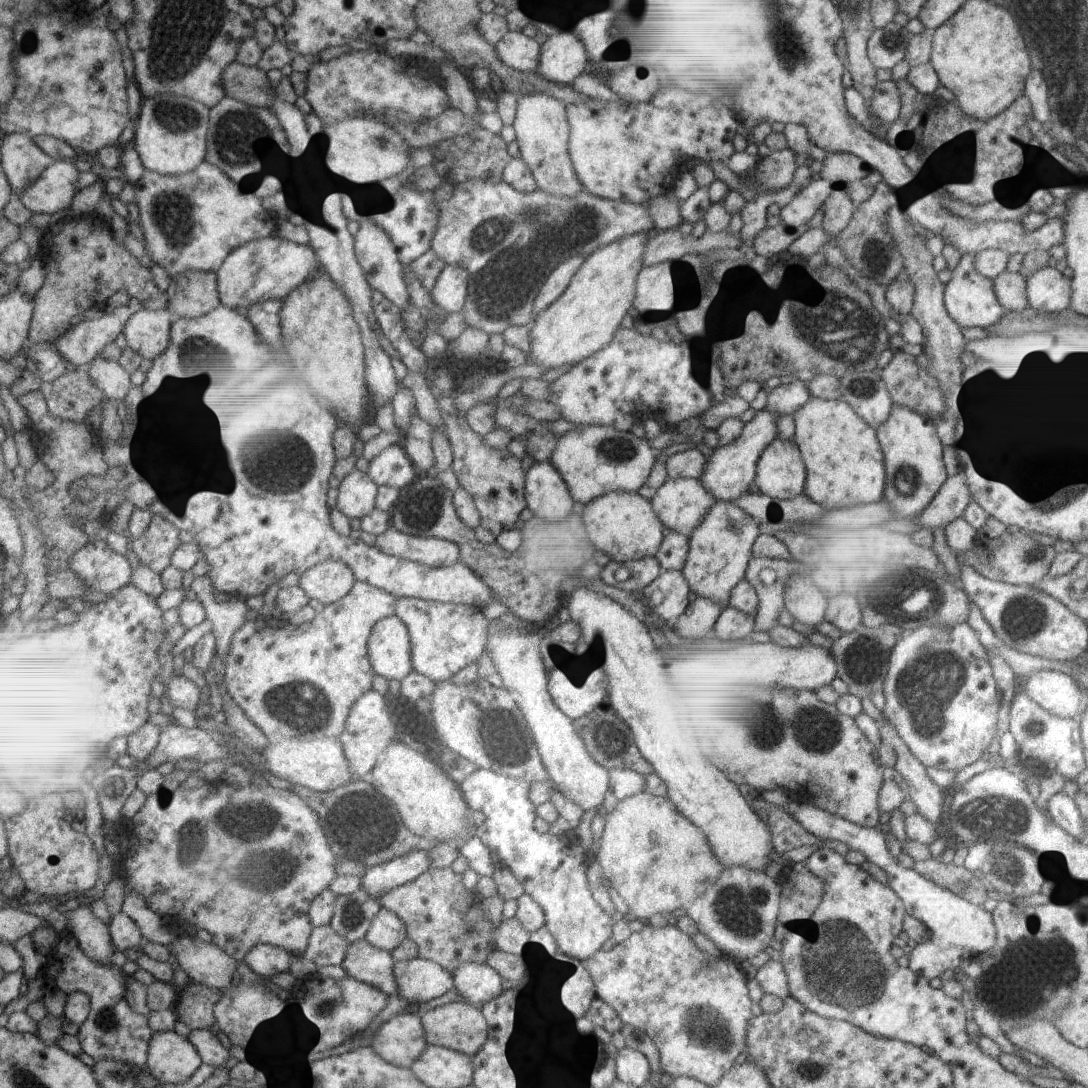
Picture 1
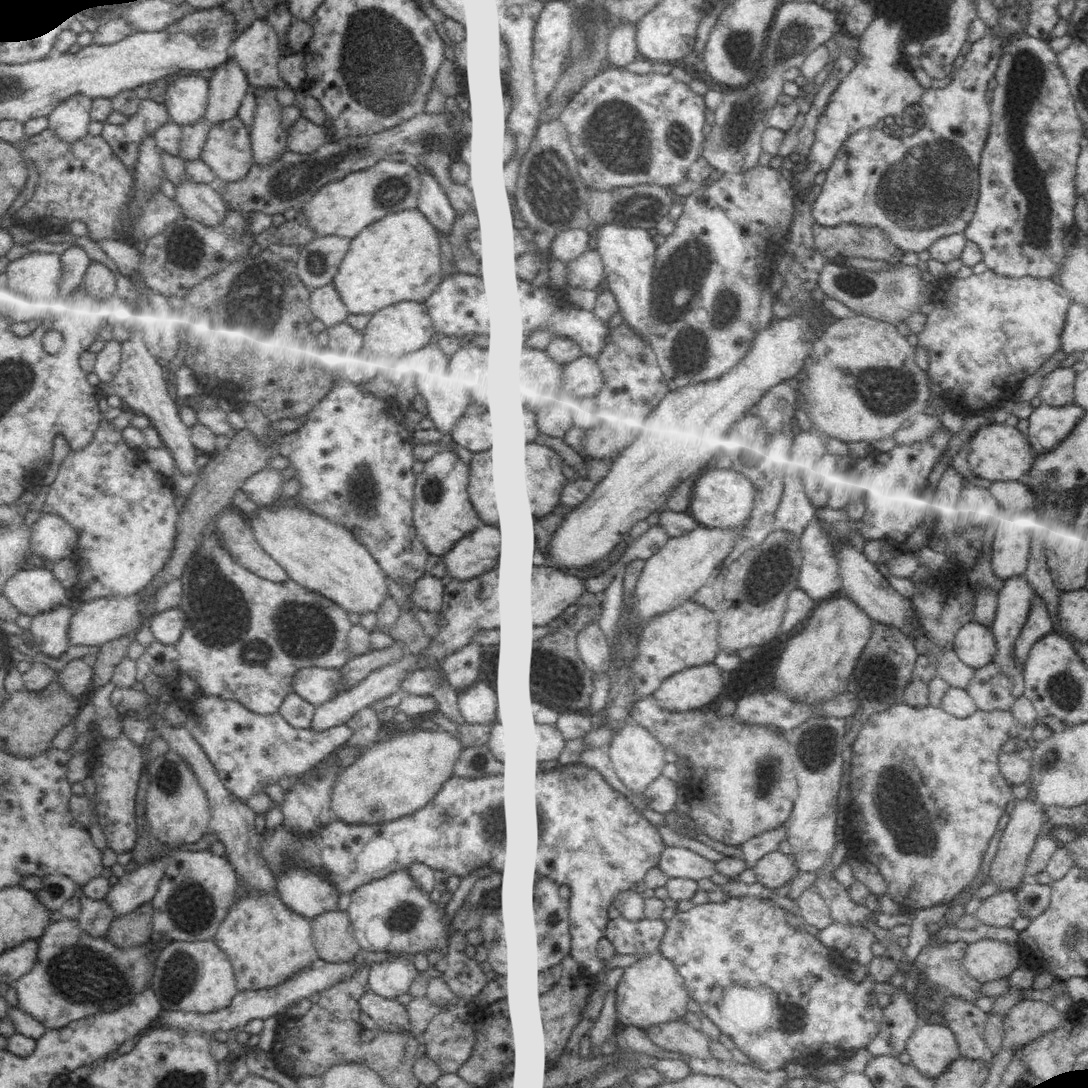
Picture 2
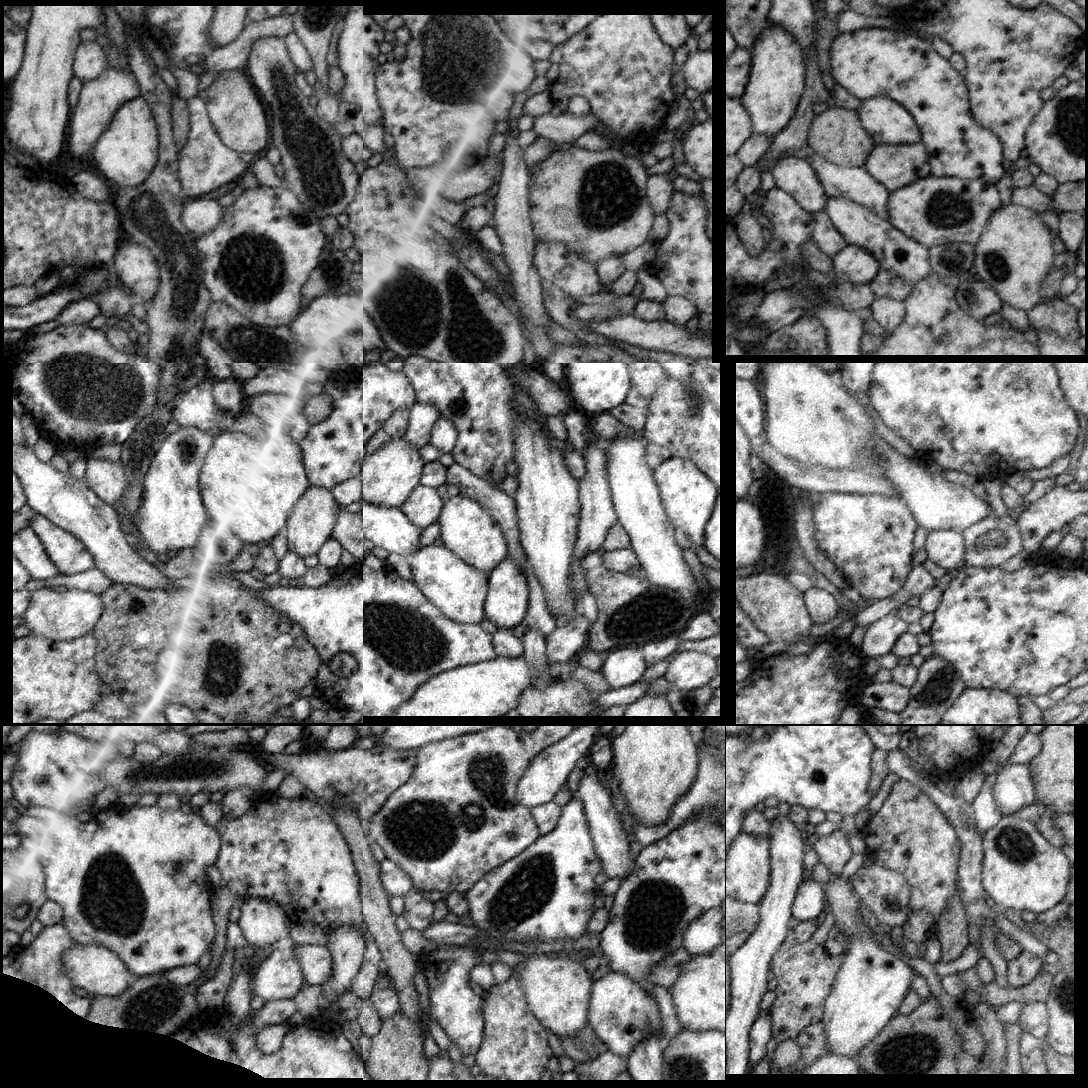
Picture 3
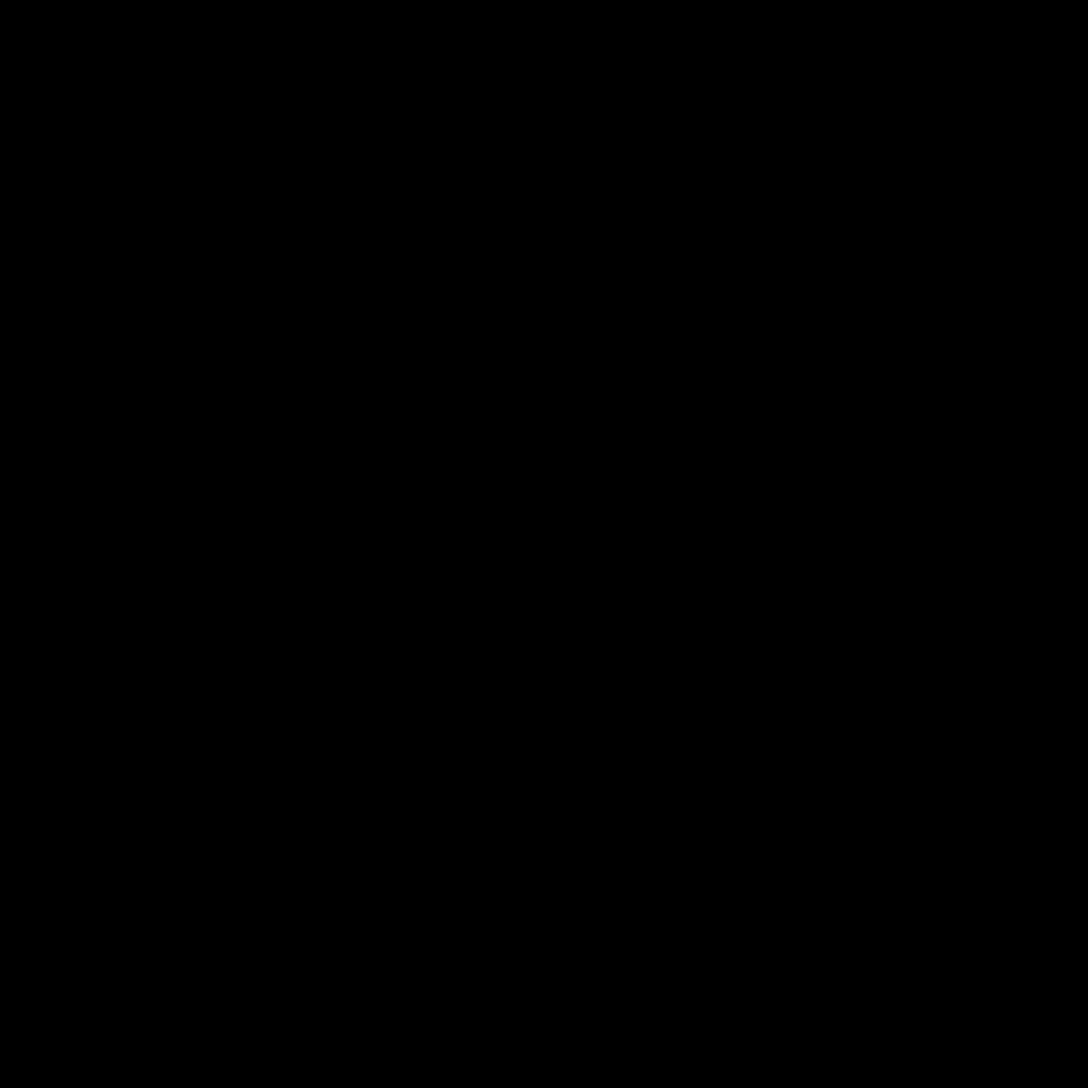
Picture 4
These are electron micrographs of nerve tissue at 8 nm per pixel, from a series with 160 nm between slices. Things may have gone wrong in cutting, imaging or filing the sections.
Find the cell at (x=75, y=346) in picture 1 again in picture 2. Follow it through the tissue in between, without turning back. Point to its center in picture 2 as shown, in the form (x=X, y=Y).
(x=371, y=1003)

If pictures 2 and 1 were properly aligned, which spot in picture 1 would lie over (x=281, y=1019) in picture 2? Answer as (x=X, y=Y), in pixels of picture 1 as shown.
(x=115, y=217)

